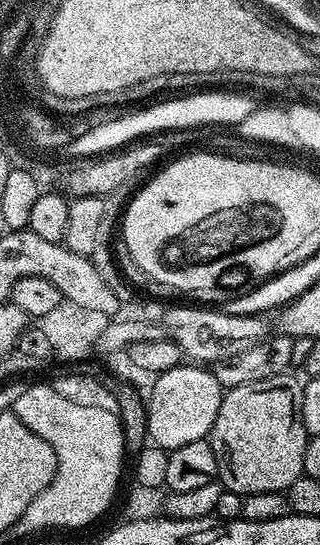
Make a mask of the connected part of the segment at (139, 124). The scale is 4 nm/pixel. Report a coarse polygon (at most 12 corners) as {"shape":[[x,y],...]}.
{"shape":[[208,88],[126,112],[65,149],[92,158],[175,130],[233,127],[258,107]]}

